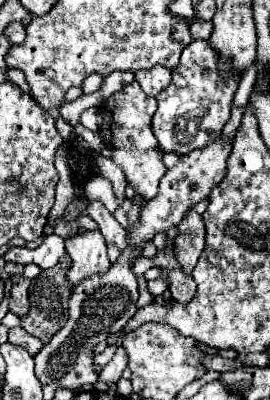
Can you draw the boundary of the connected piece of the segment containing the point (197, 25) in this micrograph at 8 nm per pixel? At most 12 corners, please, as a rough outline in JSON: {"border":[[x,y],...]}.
{"border":[[194,20],[190,24],[192,38],[208,40],[212,22]]}

